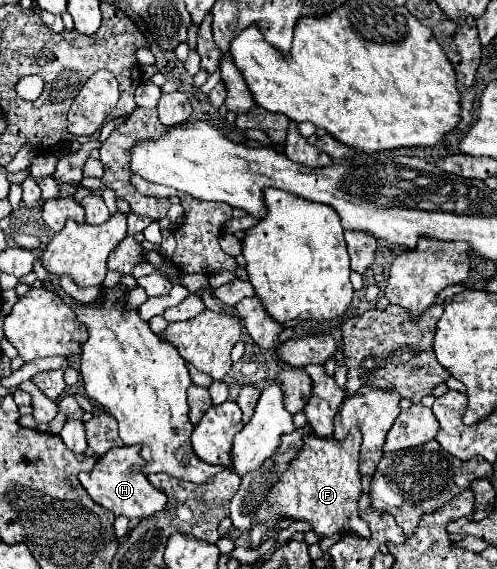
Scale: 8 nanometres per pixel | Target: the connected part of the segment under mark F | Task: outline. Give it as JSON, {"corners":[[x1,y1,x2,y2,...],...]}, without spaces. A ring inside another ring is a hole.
{"corners":[[351,428,349,436,345,440,321,440,317,438,313,432,309,432,307,436,303,436,303,448,299,450,299,456,295,456,295,460,291,460,289,468,283,472,283,476,275,482,275,486,269,490,267,498,259,504,259,510,253,514,251,518,251,548,259,548,259,544,265,538,265,532,275,528,279,518,289,516,295,520,307,520,311,522,313,530,325,538,331,536,335,532,345,534,345,532,357,532,359,536,369,536,369,528,367,522,361,518,359,514,359,496,361,496,361,472,359,472,359,446,361,446,361,436,359,436,359,428]]}

